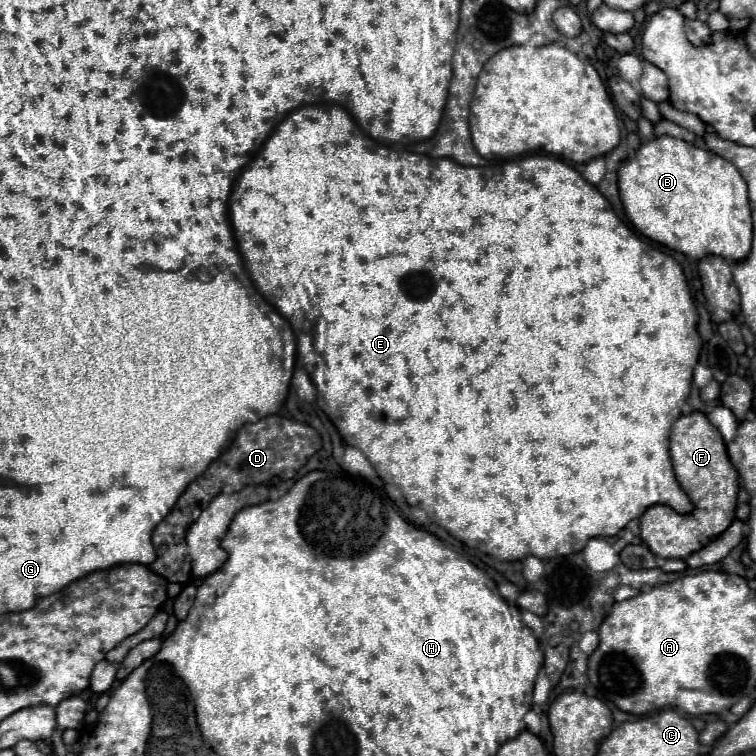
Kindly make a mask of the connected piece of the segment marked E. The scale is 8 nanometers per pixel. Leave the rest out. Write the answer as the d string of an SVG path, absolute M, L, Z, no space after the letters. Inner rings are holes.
M308 105L308 107L300 107L300 109L296 109L296 111L292 111L292 113L290 113L290 115L288 115L288 117L286 117L286 119L284 119L284 121L282 121L282 123L280 123L280 127L278 127L278 129L276 129L276 133L274 133L274 135L272 135L272 137L270 137L270 139L268 139L268 141L266 141L266 145L264 145L264 151L262 151L262 155L260 155L260 153L258 153L258 155L256 155L256 157L254 157L254 159L252 159L252 161L254 161L254 163L250 163L250 165L248 165L248 167L246 167L246 169L244 169L244 173L242 173L242 177L240 177L240 181L238 181L238 183L236 183L236 185L234 185L234 193L231 193L231 195L230 195L230 201L228 201L228 205L230 205L230 219L232 219L232 225L234 225L234 235L236 235L236 239L238 239L238 243L240 243L240 245L238 245L238 249L240 249L240 253L242 253L242 257L244 257L244 259L246 259L246 263L248 263L248 269L250 269L250 275L252 275L252 279L254 279L254 283L256 283L256 287L258 287L258 289L260 289L260 293L262 293L262 295L264 295L264 299L266 299L266 301L268 301L268 303L272 303L272 305L274 305L274 307L276 307L276 309L278 309L278 311L280 311L280 313L282 313L282 315L284 315L284 317L286 317L286 319L288 319L288 321L290 321L290 325L292 325L292 329L294 329L294 335L296 335L296 343L297 343L297 359L298 359L298 361L300 361L300 363L302 363L302 365L303 365L303 367L304 367L304 369L306 369L306 373L308 373L308 375L310 375L310 379L312 379L312 383L314 383L314 387L316 387L316 391L317 391L317 393L318 393L318 394L317 394L317 403L318 403L318 407L320 407L320 409L322 409L322 411L324 411L324 413L325 413L325 414L326 414L326 415L327 415L327 416L328 416L328 417L329 417L329 419L330 419L330 421L332 421L332 423L334 423L334 425L336 425L336 427L338 427L338 431L339 431L339 433L340 433L340 435L341 435L341 436L342 436L342 438L343 438L343 441L344 441L344 443L345 443L345 451L344 451L344 453L346 453L346 447L358 447L358 449L360 449L360 451L362 451L362 453L364 453L364 455L366 455L366 459L368 459L368 461L370 461L370 463L372 463L372 467L374 467L374 471L376 471L376 475L374 475L374 477L372 477L372 479L366 479L366 481L368 481L368 483L370 483L370 485L374 485L374 486L376 486L376 487L378 487L378 488L381 488L381 487L382 487L382 482L383 482L383 483L384 483L384 484L387 484L387 483L392 483L392 485L398 485L398 487L400 487L400 491L402 491L402 493L404 493L404 497L405 497L405 500L406 500L406 502L407 502L407 503L408 503L408 505L412 505L412 507L422 507L422 509L424 509L424 511L426 511L426 515L428 515L428 517L430 517L430 519L432 519L432 521L433 521L433 522L434 522L434 523L436 523L436 525L439 525L439 526L440 526L440 527L442 527L442 529L446 529L446 531L448 531L448 533L450 533L450 535L452 535L452 537L455 537L455 538L456 538L456 539L457 539L457 540L458 540L458 541L460 541L460 542L462 542L462 543L463 543L463 544L466 544L466 546L467 546L467 547L470 547L470 548L475 548L475 547L478 547L478 549L480 549L480 551L482 551L482 553L484 553L484 554L488 554L488 555L490 555L490 556L492 556L492 557L498 557L498 560L500 560L500 561L520 561L520 559L524 559L524 557L528 557L528 555L534 555L534 557L538 557L538 559L550 559L550 557L556 557L556 556L560 556L560 555L562 555L562 556L566 556L566 555L569 555L569 554L571 554L571 553L576 553L576 551L582 551L582 549L584 549L584 543L588 543L588 539L592 539L592 537L614 537L614 535L618 535L618 533L620 533L620 531L622 531L622 529L624 529L624 527L626 527L626 525L628 525L628 523L630 523L630 521L632 521L632 519L638 519L638 517L640 517L640 515L644 515L644 511L646 511L646 509L648 509L648 507L652 507L652 505L656 505L656 503L660 503L660 505L668 505L668 507L672 507L672 509L674 509L674 511L678 511L678 513L690 513L690 511L692 511L692 509L694 509L694 505L692 505L692 501L690 501L690 499L688 499L688 495L686 495L686 493L684 493L684 491L682 491L682 487L680 487L680 485L678 485L678 481L676 481L676 477L674 477L674 469L672 469L672 461L670 461L670 431L672 431L672 425L674 425L674 423L676 423L676 419L678 419L678 417L680 417L680 415L682 415L682 405L684 405L684 403L686 403L686 400L687 400L687 398L688 398L688 396L689 396L689 393L690 393L690 388L691 388L691 385L692 385L692 375L693 375L693 371L694 371L694 367L696 367L696 363L698 363L698 361L699 361L699 355L700 355L700 350L701 350L701 347L702 347L702 339L701 339L701 338L700 338L700 336L699 336L699 333L698 333L698 329L697 329L697 323L698 323L698 312L697 312L697 309L696 309L696 306L695 306L695 304L694 304L694 300L693 300L693 298L692 298L692 295L691 295L691 293L690 293L690 286L689 286L689 284L688 284L688 282L687 282L687 280L686 280L686 278L685 278L685 275L684 275L684 272L683 272L683 269L682 269L682 267L681 267L681 266L680 266L680 265L678 265L678 263L676 263L676 261L674 261L674 259L672 259L672 257L671 257L671 256L670 256L670 255L667 255L667 254L666 254L666 253L664 253L664 252L662 252L662 251L660 251L660 250L659 250L659 251L658 251L658 249L656 249L656 248L654 248L654 247L652 247L652 245L648 245L648 243L644 243L644 240L642 240L642 239L639 239L639 235L634 235L634 233L632 233L632 231L630 231L630 229L629 229L629 228L628 228L628 227L626 227L626 225L624 225L624 223L622 223L622 221L620 221L620 219L618 219L618 217L616 217L616 213L614 213L614 211L612 211L612 209L610 209L610 205L608 205L608 201L606 201L606 199L604 199L604 195L602 195L602 193L600 193L600 191L598 191L598 189L596 189L596 187L594 187L594 185L592 185L592 183L588 183L588 181L586 181L586 179L584 179L584 177L582 177L582 175L580 175L580 173L578 173L578 171L577 171L577 170L575 170L575 169L574 169L574 168L573 168L573 167L572 167L572 166L571 166L571 165L569 165L569 164L567 164L567 163L566 163L566 162L565 162L565 161L563 161L563 160L562 160L562 159L559 159L559 158L557 158L557 157L555 157L555 156L551 156L551 155L548 155L548 154L542 154L542 153L533 153L533 154L529 154L529 155L528 155L528 156L523 156L523 157L521 157L521 158L520 158L520 159L514 159L514 160L509 160L509 161L506 161L506 162L505 162L505 163L504 163L504 165L496 165L496 167L464 167L464 165L460 165L460 163L456 163L456 161L452 161L452 159L446 159L446 157L444 157L444 159L432 159L432 157L426 157L426 155L418 155L418 153L410 153L410 151L396 151L396 149L390 149L390 147L388 147L388 145L382 145L382 143L378 143L378 141L374 141L374 139L370 139L370 137L368 137L368 135L366 135L366 133L364 133L364 131L362 131L362 129L360 129L360 127L358 127L358 123L356 123L356 121L354 121L354 119L352 119L352 115L350 115L350 113L348 113L348 111L344 111L344 109L342 109L342 107L340 107L340 105L326 105L326 107L318 107L318 105ZM308 335L312 335L312 337L314 337L314 335L316 335L316 341L322 341L322 343L308 343Z

